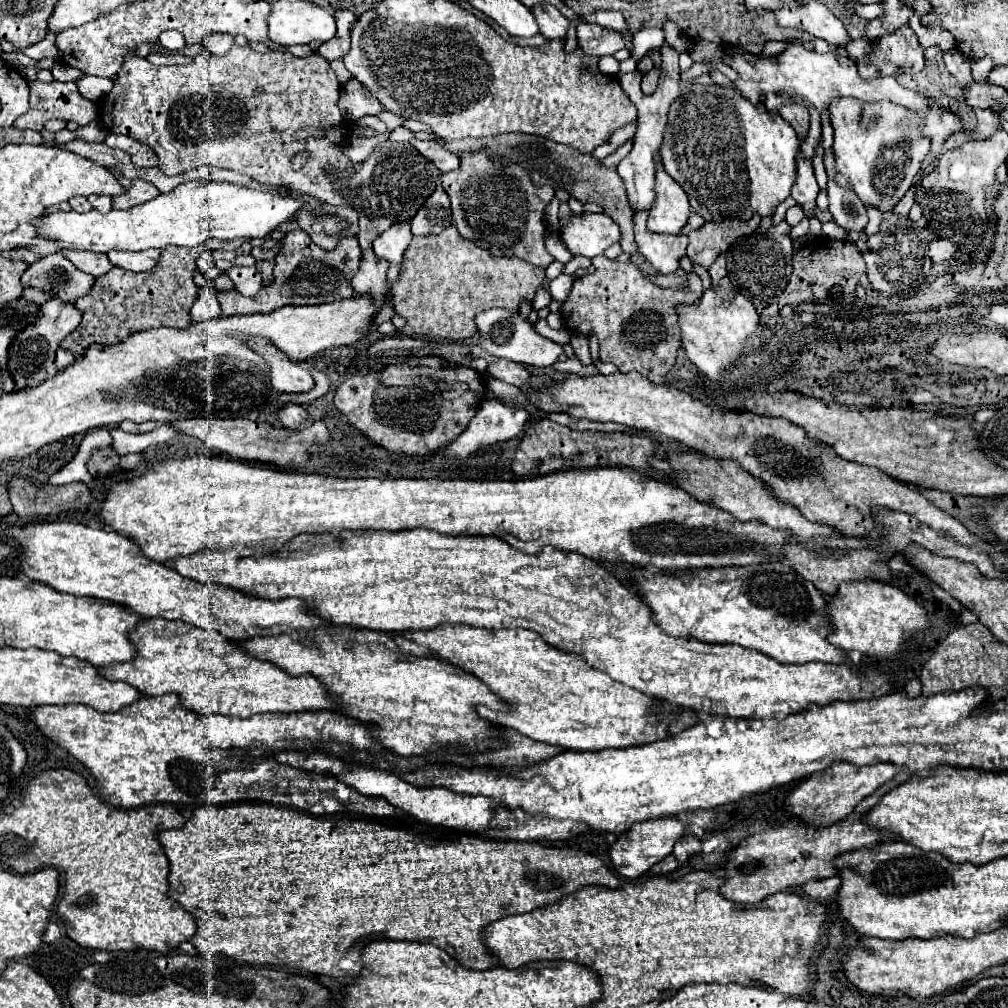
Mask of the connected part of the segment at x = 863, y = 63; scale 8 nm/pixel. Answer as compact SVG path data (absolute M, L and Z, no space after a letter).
M902 26L894 34L882 36L874 42L872 54L856 62L858 74L864 80L874 80L882 76L910 76L924 68L924 52L918 44L916 34L910 26Z

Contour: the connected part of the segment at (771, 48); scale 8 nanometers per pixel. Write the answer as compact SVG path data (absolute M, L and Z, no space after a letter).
M766 42L764 46L764 52L758 54L758 58L772 58L772 56L778 56L782 50L786 50L788 44L784 42Z

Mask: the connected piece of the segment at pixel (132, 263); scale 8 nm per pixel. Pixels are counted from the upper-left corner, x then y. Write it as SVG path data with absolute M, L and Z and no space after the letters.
M114 250L108 254L114 266L122 266L124 270L132 270L132 272L152 272L158 264L158 256L160 256L158 250L142 250L142 252Z

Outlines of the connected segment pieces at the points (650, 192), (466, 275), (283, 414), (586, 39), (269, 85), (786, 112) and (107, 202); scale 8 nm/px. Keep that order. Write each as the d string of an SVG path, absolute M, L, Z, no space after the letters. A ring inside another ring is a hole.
M668 44L662 46L660 50L662 54L662 76L658 82L658 90L652 96L642 94L640 90L641 74L639 72L620 74L620 86L622 90L628 94L630 102L636 106L638 110L638 128L636 134L632 138L632 150L630 154L618 164L618 174L626 184L626 192L628 192L628 202L632 206L634 212L640 210L650 210L654 206L654 172L656 172L656 164L654 164L654 154L658 154L658 148L664 140L664 130L668 124L668 110L670 104L680 96L680 68L678 68L678 52L672 50Z
M456 226L444 228L436 236L414 236L410 246L404 252L402 270L398 280L392 284L392 298L394 298L394 312L406 320L406 326L398 330L402 336L412 338L432 338L432 340L450 340L450 342L464 342L470 340L478 328L474 316L478 312L490 308L506 308L512 312L520 310L522 302L532 302L536 290L544 284L544 270L536 268L518 258L494 258L490 252L478 248L470 240L464 240Z
M288 404L288 406L280 408L278 416L280 416L282 426L288 430L302 430L302 422L308 420L308 412L296 404Z
M578 22L576 24L576 36L578 36L578 46L582 52L588 56L612 56L620 48L624 48L624 40L618 32L606 30L598 24L588 24L588 22Z
M234 46L228 56L220 58L220 56L214 56L208 50L204 50L201 54L194 56L192 64L180 64L180 66L154 66L146 58L138 58L134 54L128 54L124 58L124 64L122 64L120 72L118 72L118 80L114 82L114 88L98 100L98 112L100 112L100 120L104 122L104 126L110 132L124 134L124 136L130 136L130 138L134 138L134 140L138 140L142 144L148 144L158 154L158 168L166 176L178 176L178 174L184 174L184 172L188 172L192 168L198 168L202 164L210 164L210 166L218 166L218 168L224 168L224 170L238 172L238 174L246 174L252 180L262 182L262 184L270 184L270 186L278 184L278 186L296 188L298 192L310 194L310 196L314 196L314 198L318 198L322 202L330 202L334 206L342 206L342 204L348 204L348 200L338 190L338 184L340 182L348 182L348 178L354 172L354 164L344 154L344 146L348 142L348 120L342 116L342 110L338 108L338 98L340 98L340 84L336 80L336 74L332 72L330 64L322 56L318 56L316 52L310 54L310 56L298 58L298 56L290 54L290 52L272 52L270 50L266 54L260 54L260 52L254 52L250 46ZM298 154L306 154L308 158L306 158L306 162L304 162L304 166L300 170L294 170L292 158L298 156ZM332 174L338 176L338 184L334 184L334 180L330 180Z
M798 104L782 106L778 112L780 112L780 116L788 124L792 124L792 128L796 130L796 134L798 134L800 140L804 140L808 136L808 126L810 126L808 120L810 120L810 114L808 114L808 110L804 106L798 106Z
M90 196L88 200L102 214L106 214L106 212L112 210L112 196Z

